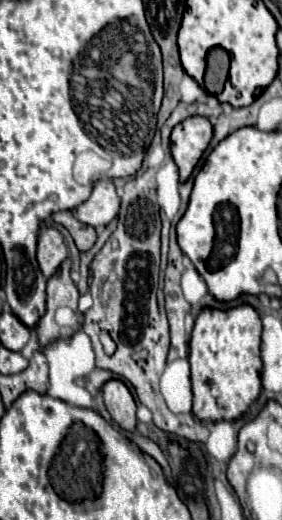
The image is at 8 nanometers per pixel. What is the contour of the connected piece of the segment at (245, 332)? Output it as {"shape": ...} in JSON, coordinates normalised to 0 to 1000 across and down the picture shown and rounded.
{"shape":[[[855,585],[812,596],[720,592],[691,612],[670,658],[684,738],[684,796],[713,812],[833,808],[876,792],[926,754],[926,612],[918,600]]]}

